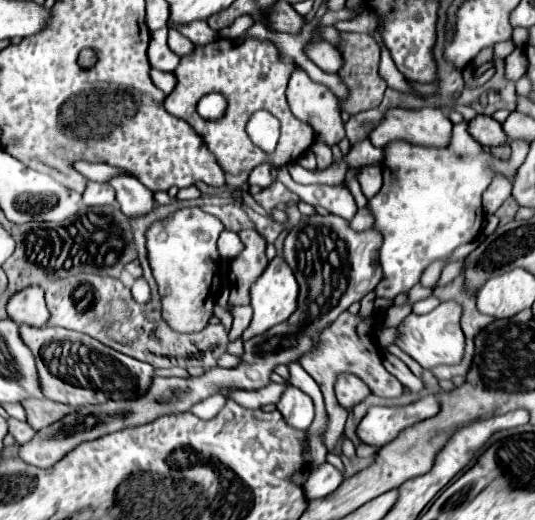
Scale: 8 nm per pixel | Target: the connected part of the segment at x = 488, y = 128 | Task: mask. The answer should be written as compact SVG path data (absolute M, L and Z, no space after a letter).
M477 115L469 121L469 133L485 147L497 147L507 141L503 127L489 115Z

